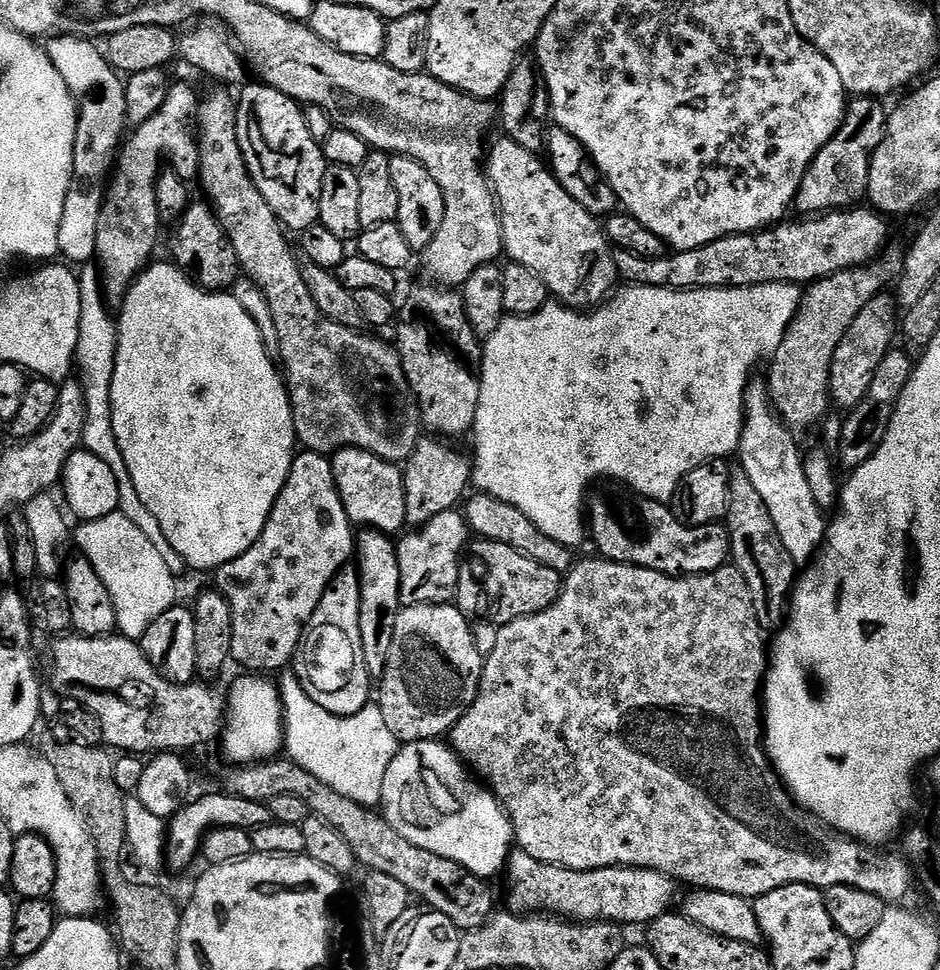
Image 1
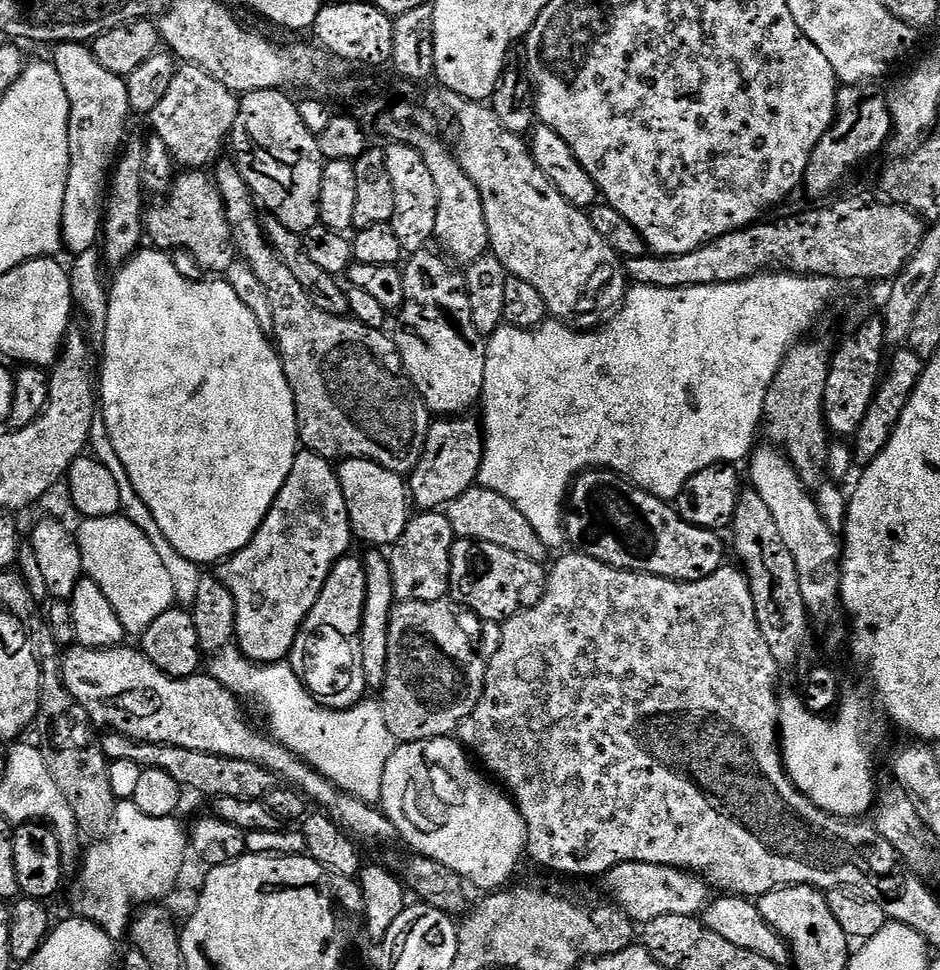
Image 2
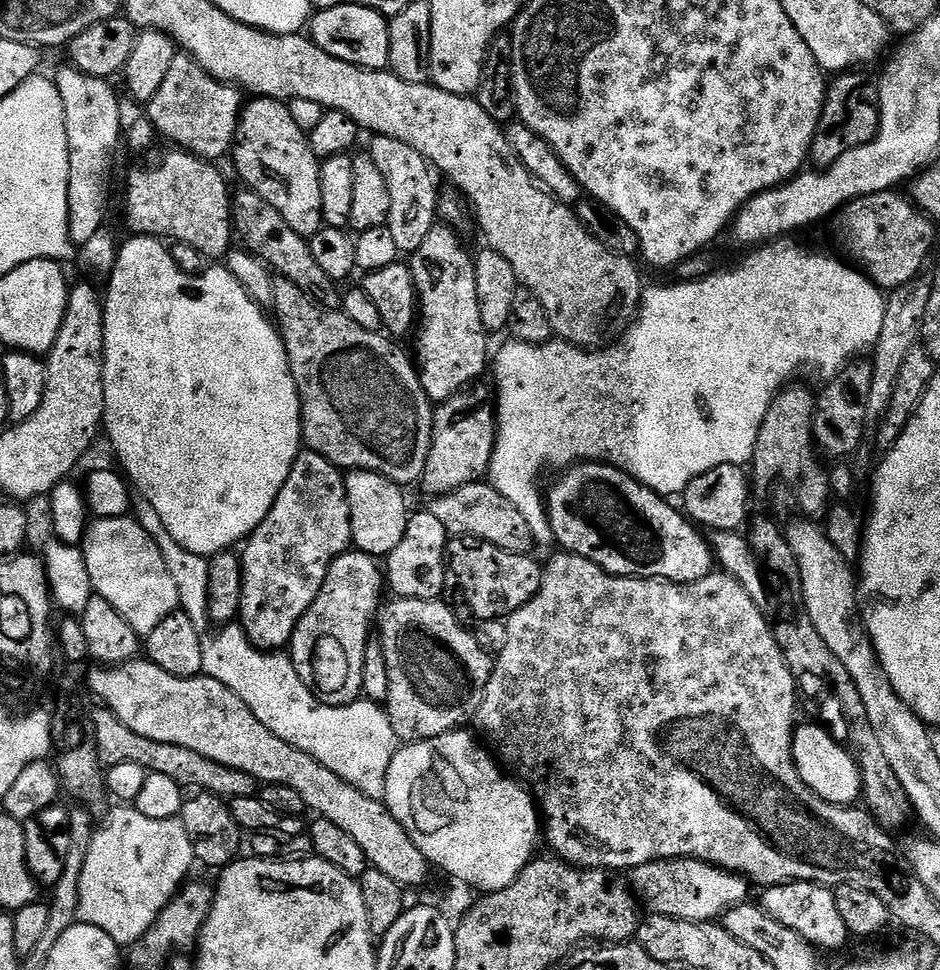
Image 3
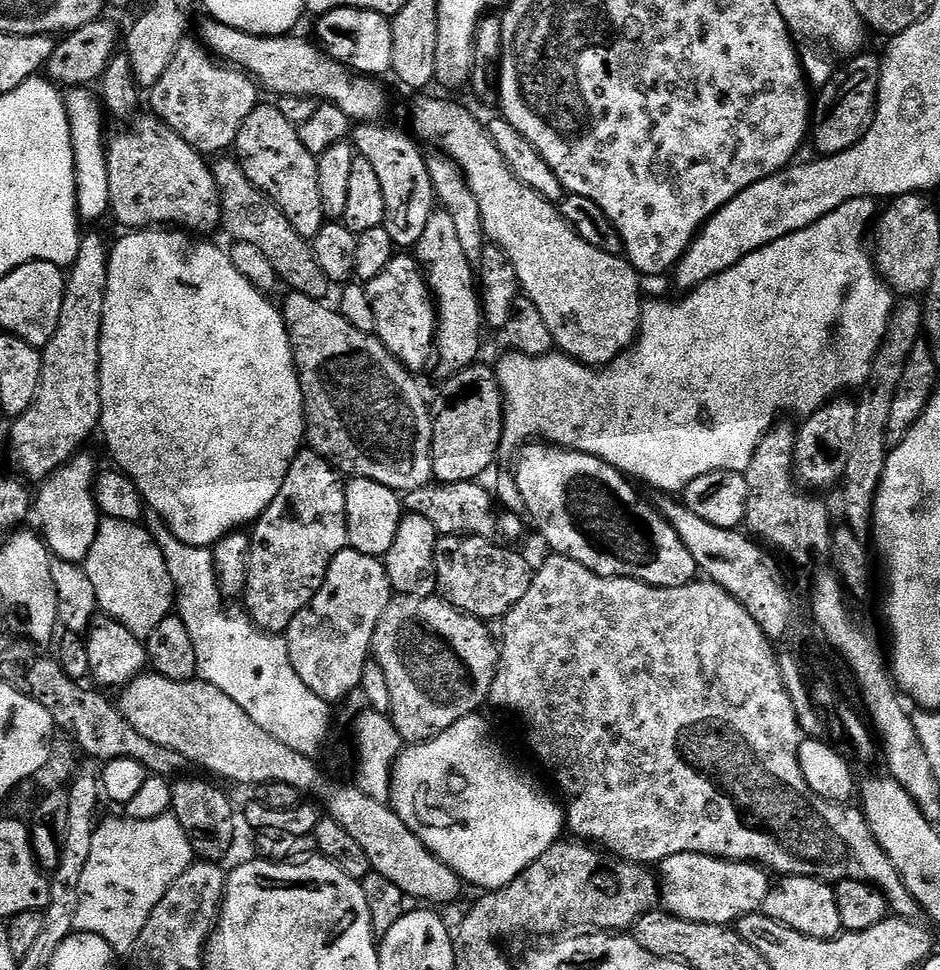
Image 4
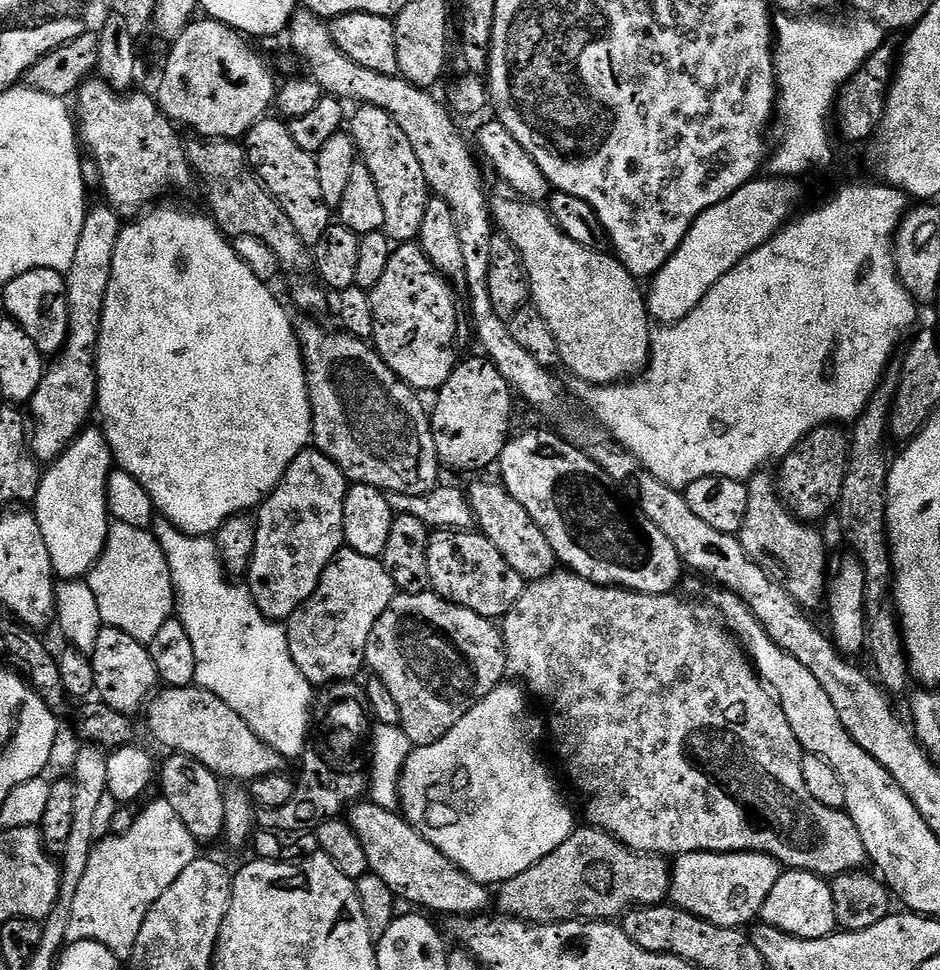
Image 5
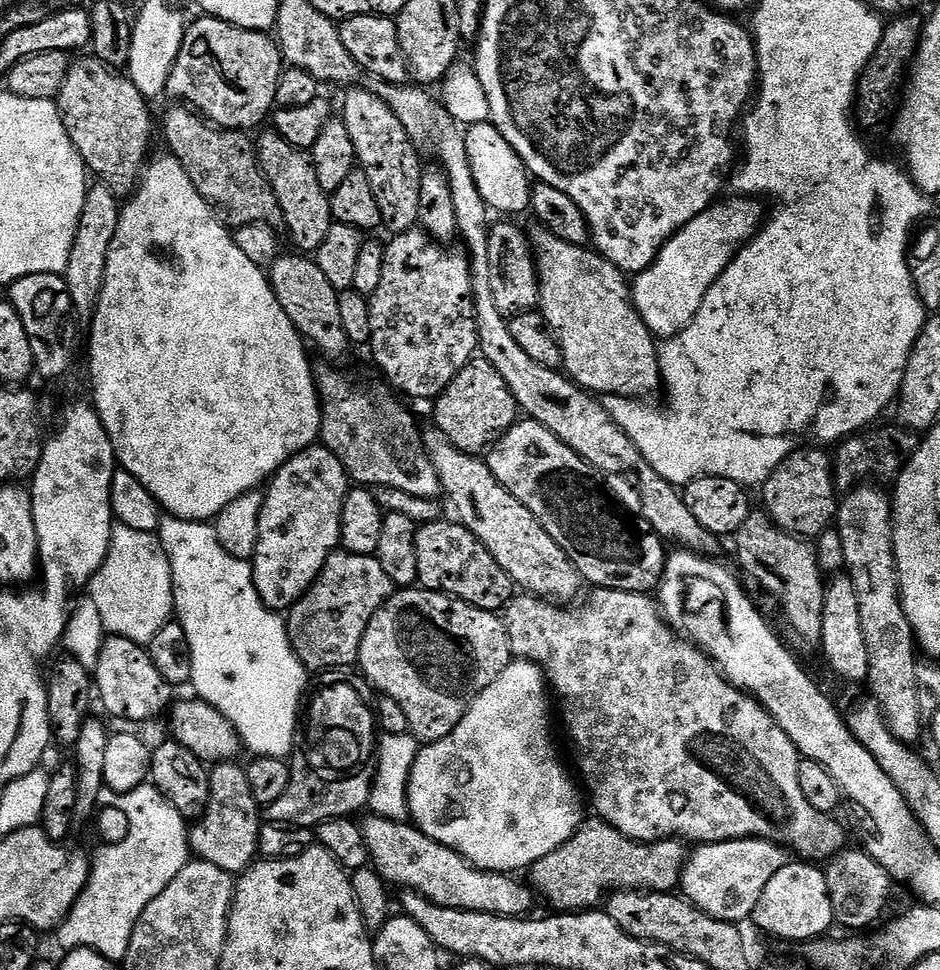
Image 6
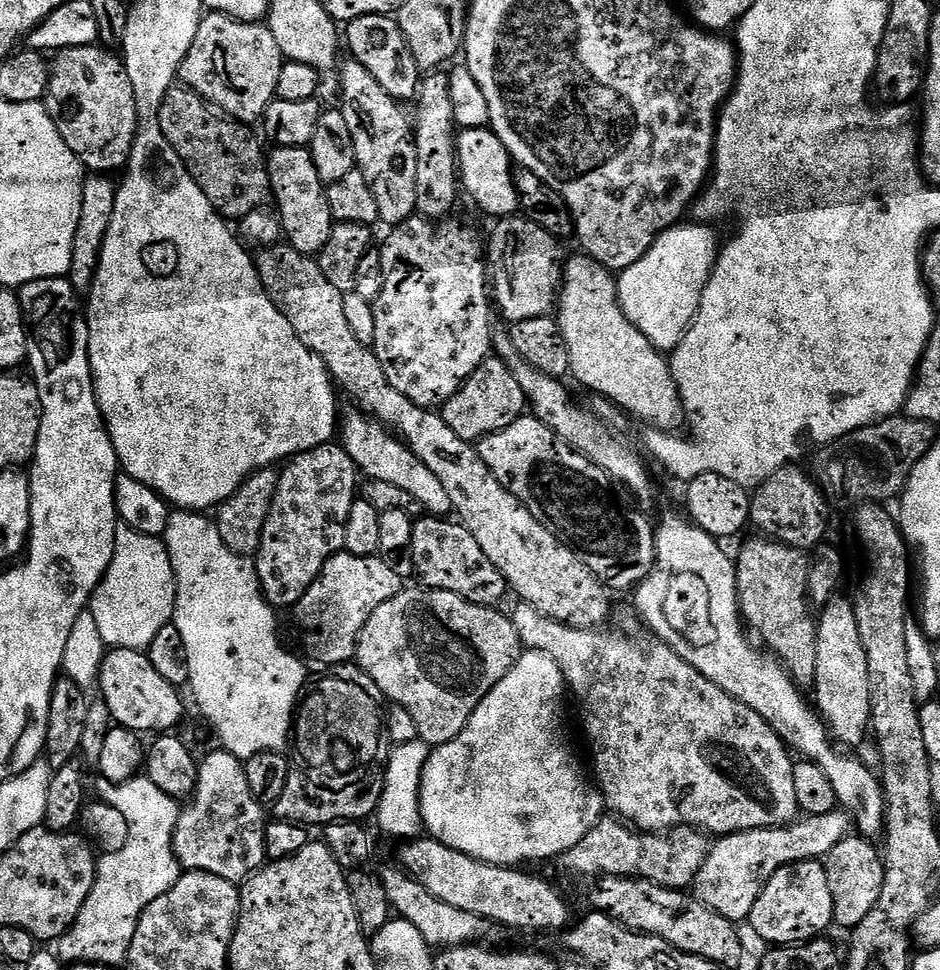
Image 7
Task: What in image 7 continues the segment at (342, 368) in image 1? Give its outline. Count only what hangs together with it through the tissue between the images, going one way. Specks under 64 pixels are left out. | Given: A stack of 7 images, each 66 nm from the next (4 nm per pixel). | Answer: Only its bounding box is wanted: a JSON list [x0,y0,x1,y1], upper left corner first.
[338,411,452,518]

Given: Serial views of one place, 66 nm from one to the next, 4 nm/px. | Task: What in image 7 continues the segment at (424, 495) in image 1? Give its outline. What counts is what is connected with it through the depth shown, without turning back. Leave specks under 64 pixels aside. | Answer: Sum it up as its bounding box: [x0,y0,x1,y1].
[442,358,526,442]

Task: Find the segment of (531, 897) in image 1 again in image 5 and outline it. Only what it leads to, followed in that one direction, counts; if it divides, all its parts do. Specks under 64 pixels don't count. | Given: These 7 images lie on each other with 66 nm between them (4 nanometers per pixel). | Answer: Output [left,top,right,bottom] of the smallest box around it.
[670,852,781,929]

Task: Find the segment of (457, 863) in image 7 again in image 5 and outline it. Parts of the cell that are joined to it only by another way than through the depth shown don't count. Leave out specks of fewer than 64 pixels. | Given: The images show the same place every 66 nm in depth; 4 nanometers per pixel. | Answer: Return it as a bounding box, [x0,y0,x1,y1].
[347,802,489,918]

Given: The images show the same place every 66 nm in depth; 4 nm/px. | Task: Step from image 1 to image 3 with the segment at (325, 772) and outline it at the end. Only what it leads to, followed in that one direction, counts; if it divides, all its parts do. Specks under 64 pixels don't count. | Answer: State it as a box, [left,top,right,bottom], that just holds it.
[202,623,398,800]

